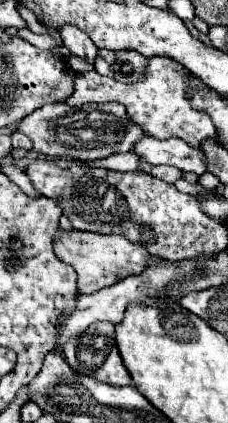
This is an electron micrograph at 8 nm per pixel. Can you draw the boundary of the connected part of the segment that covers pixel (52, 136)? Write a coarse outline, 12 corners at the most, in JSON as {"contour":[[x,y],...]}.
{"contour":[[119,103],[43,105],[17,131],[43,155],[97,161],[143,129]]}

